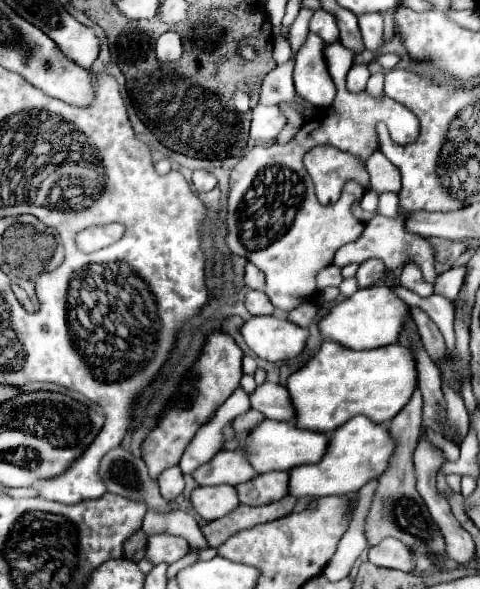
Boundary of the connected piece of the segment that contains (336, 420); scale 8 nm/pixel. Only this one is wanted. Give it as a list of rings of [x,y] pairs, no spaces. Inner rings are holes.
[[[325,341],[317,351],[317,355],[311,357],[305,367],[295,371],[287,379],[289,397],[295,409],[295,425],[299,425],[301,429],[315,429],[317,433],[331,433],[333,429],[337,429],[339,425],[343,425],[355,415],[365,415],[375,423],[387,423],[409,401],[415,385],[417,385],[417,371],[415,371],[415,359],[409,347],[385,345],[371,351],[369,349],[351,351],[341,345],[335,345],[333,341]]]

